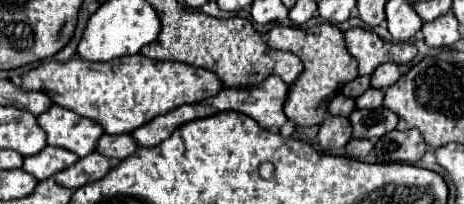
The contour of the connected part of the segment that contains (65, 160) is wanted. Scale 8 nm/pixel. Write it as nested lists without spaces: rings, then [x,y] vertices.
[[[44,147],[40,153],[24,157],[24,165],[22,169],[30,175],[34,175],[38,181],[52,177],[54,173],[74,165],[78,161],[78,157],[62,147]]]

